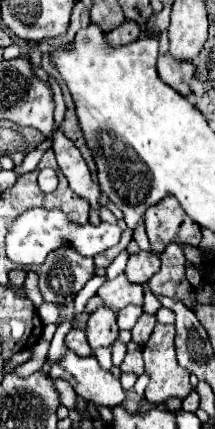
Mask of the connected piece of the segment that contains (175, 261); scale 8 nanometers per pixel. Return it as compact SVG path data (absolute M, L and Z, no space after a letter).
M170 244L162 254L160 254L160 270L148 280L150 290L156 296L176 296L178 300L184 300L190 308L194 308L194 302L188 300L190 294L190 284L184 276L186 268L186 258L180 248L180 244Z

